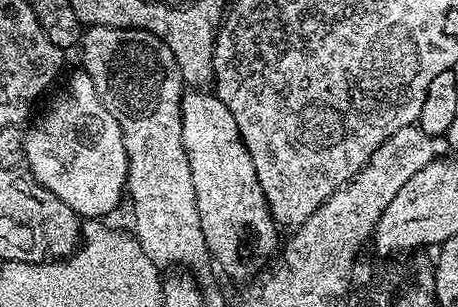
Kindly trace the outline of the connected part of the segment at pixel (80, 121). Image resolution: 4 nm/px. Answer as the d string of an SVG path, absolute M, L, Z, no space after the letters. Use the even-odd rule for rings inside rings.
M77 71L72 82L38 117L27 126L24 134L23 160L28 172L42 187L46 187L46 191L54 191L54 195L73 209L77 217L107 218L107 213L114 212L120 200L125 200L128 156L122 143L122 127L118 127L114 115L104 111L88 74Z

